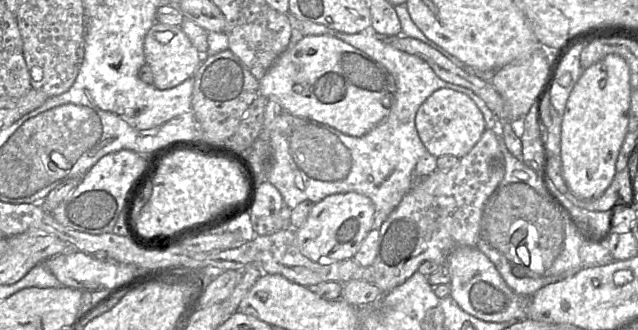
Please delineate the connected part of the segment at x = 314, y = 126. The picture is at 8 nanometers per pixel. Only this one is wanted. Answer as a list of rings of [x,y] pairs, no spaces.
[[[371,27],[356,34],[335,31],[334,36],[373,57],[391,72],[397,83],[391,110],[384,120],[361,137],[346,135],[329,125],[283,111],[269,125],[274,164],[267,181],[277,188],[291,209],[305,200],[316,204],[332,194],[362,194],[373,202],[374,228],[380,228],[414,185],[415,166],[427,151],[418,135],[415,118],[421,104],[433,92],[447,88],[467,95],[481,111],[485,130],[498,130],[500,121],[472,90],[440,79],[425,61],[386,43]]]

